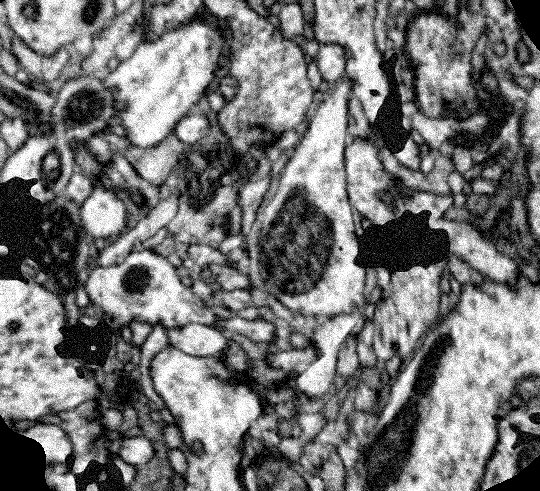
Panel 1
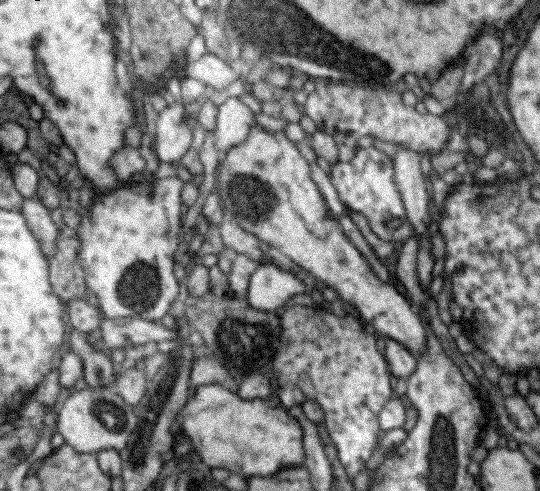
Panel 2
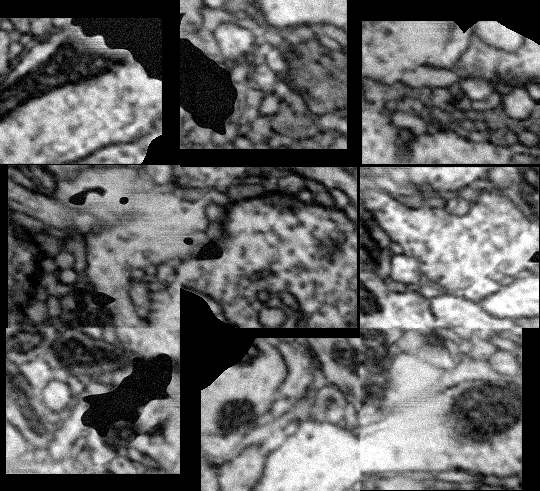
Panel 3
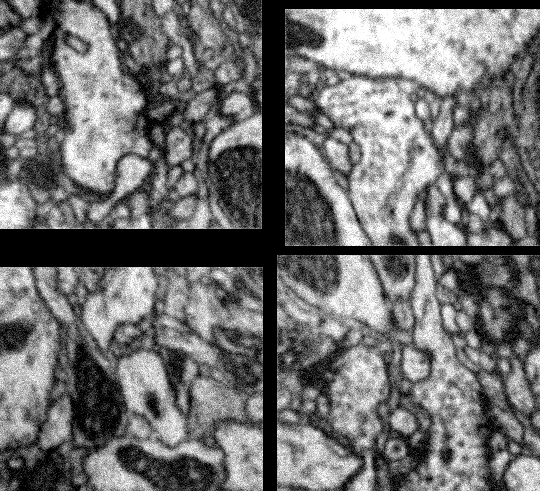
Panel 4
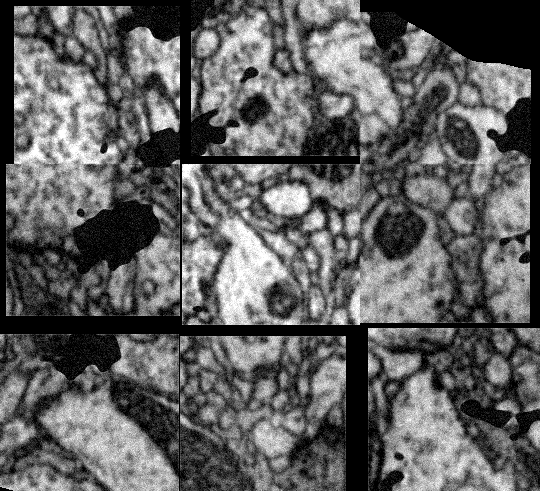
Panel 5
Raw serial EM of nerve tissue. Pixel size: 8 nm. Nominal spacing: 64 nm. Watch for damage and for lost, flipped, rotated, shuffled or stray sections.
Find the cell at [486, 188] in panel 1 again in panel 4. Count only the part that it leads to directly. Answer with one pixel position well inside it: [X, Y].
[503, 188]

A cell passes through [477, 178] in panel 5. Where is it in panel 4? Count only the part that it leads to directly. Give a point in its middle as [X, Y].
[59, 426]

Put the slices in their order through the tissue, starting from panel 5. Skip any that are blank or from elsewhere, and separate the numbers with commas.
5, 2, 3, 1, 4

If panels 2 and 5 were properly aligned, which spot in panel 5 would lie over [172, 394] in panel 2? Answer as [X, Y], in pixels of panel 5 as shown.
[392, 138]

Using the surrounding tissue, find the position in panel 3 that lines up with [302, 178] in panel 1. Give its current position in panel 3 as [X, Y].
[400, 430]

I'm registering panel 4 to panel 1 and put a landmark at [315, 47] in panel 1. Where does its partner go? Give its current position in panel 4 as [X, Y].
[404, 387]

